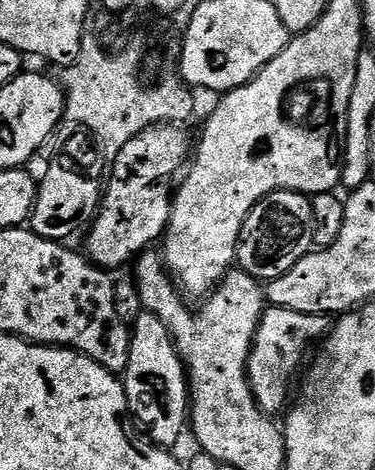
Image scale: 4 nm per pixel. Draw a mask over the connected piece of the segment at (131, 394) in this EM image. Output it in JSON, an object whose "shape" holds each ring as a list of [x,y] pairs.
{"shape":[[[144,311],[132,322],[128,363],[124,370],[124,384],[126,398],[133,416],[136,418],[137,424],[144,430],[145,436],[156,445],[174,447],[174,444],[181,439],[182,432],[185,429],[187,432],[188,429],[188,370],[182,358],[178,356],[178,348],[174,345],[168,327],[155,313]]]}

